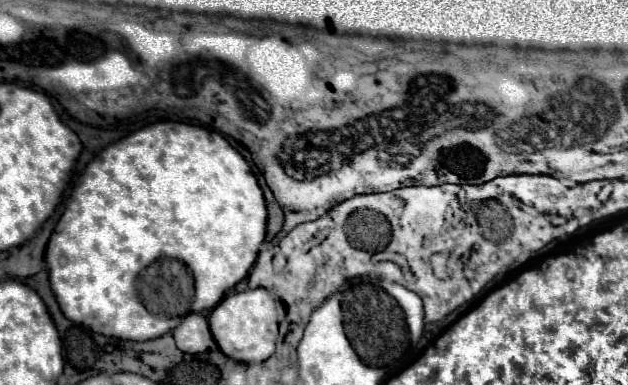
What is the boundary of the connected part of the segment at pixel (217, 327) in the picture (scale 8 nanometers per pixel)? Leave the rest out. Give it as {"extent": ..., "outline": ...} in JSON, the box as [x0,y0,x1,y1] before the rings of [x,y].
{"extent":[209,289,279,363],"outline":[[[247,289],[227,295],[209,315],[209,329],[221,351],[241,363],[259,363],[273,355],[279,333],[275,301],[267,289]]]}

